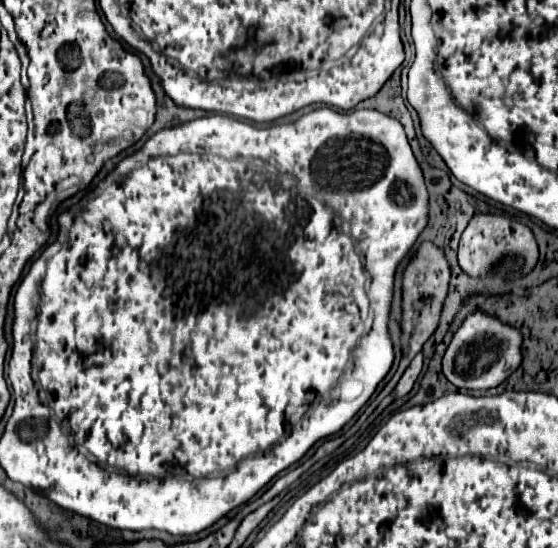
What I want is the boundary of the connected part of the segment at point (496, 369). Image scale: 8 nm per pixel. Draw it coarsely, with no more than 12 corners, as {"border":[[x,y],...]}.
{"border":[[471,312],[443,356],[457,388],[489,390],[521,364],[521,330]]}

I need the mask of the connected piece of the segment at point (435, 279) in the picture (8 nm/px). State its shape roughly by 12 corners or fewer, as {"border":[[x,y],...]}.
{"border":[[419,244],[403,270],[401,352],[411,360],[439,324],[449,264]]}

